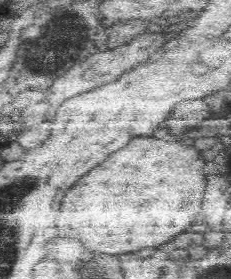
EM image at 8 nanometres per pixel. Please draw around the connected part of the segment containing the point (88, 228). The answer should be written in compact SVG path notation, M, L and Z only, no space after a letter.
M147 136L133 138L67 190L59 210L59 228L99 254L121 256L158 249L183 234L201 212L207 165L198 145L191 148Z

